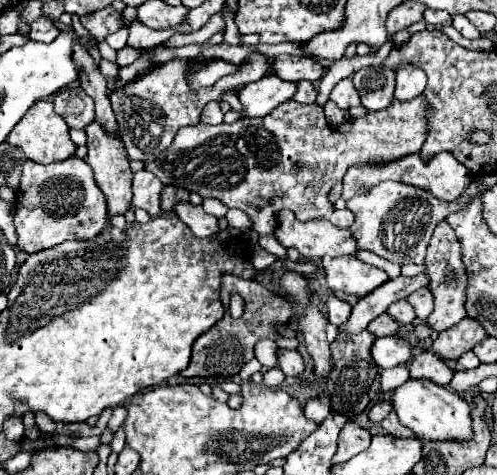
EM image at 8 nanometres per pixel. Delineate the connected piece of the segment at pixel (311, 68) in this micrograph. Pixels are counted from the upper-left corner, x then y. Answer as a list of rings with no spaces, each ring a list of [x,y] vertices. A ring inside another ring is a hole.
[[[282,54],[274,60],[276,76],[288,82],[300,82],[300,80],[310,80],[318,82],[324,74],[324,66],[318,64],[312,58],[300,58],[300,56],[288,56]]]

